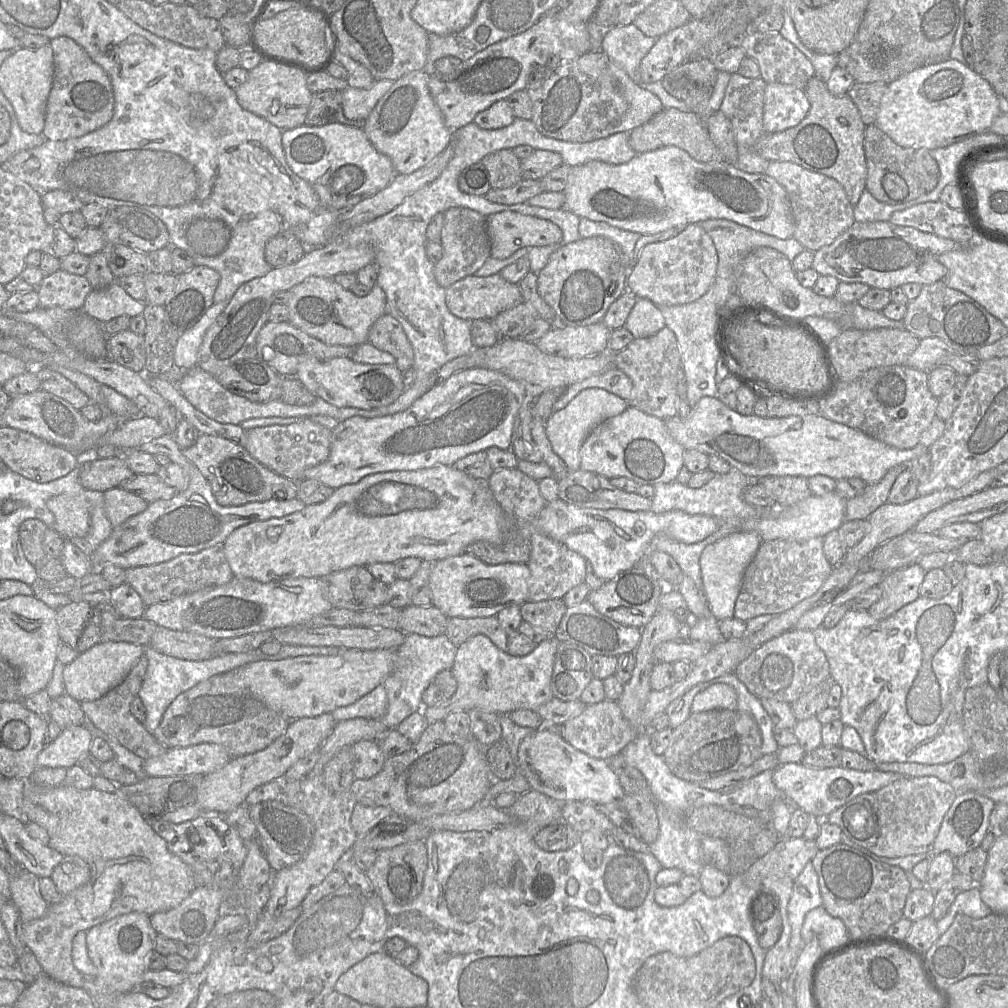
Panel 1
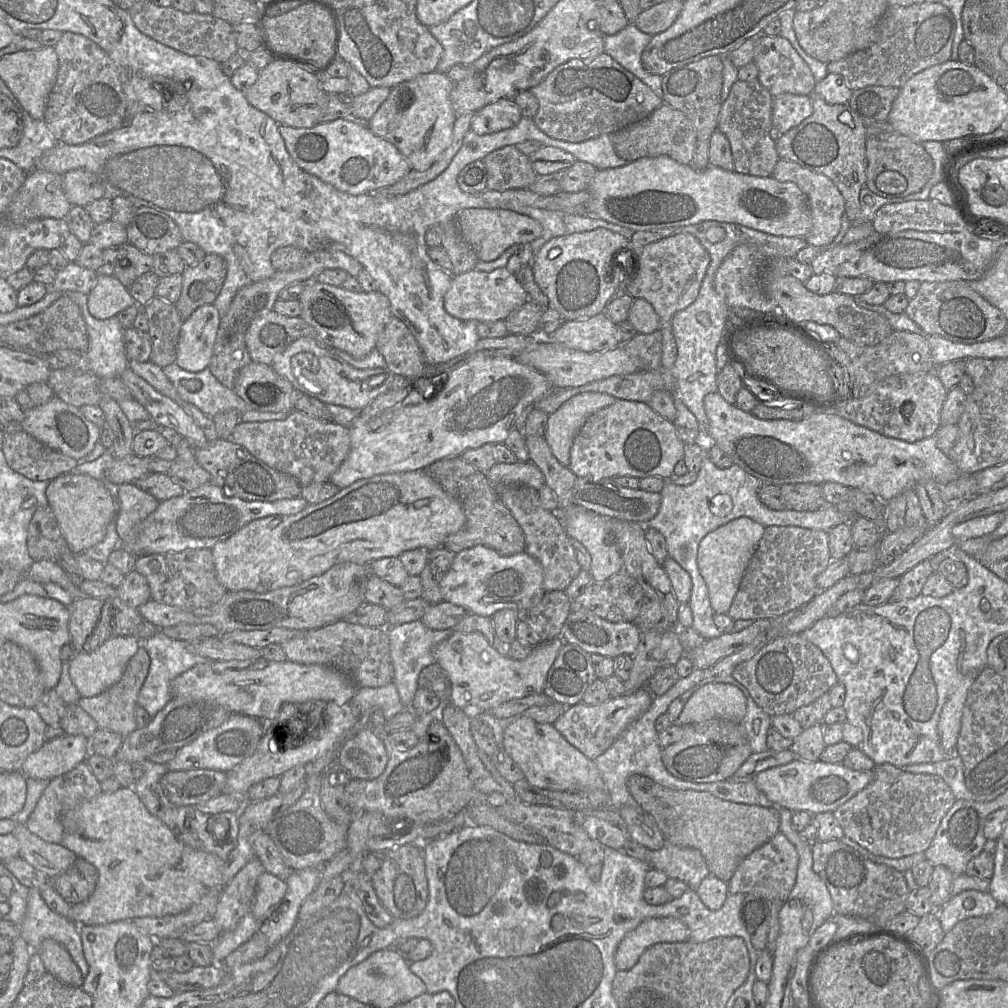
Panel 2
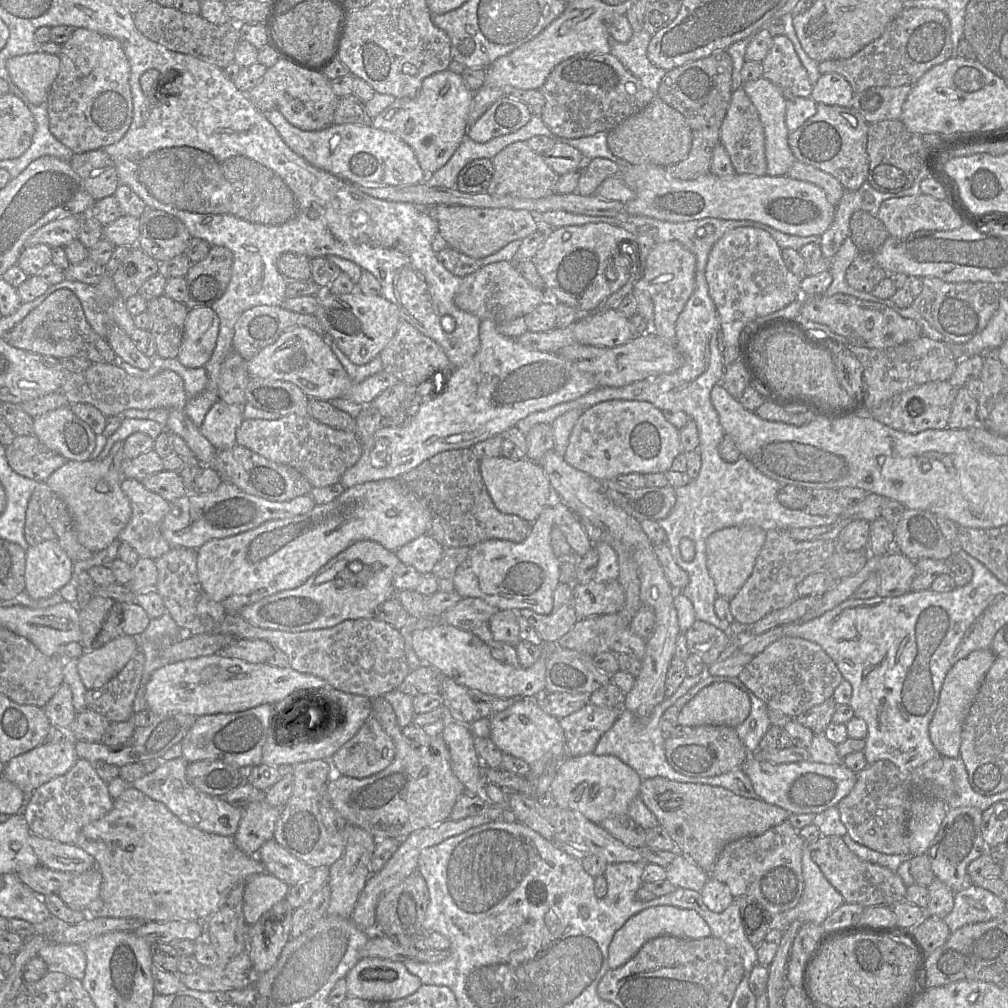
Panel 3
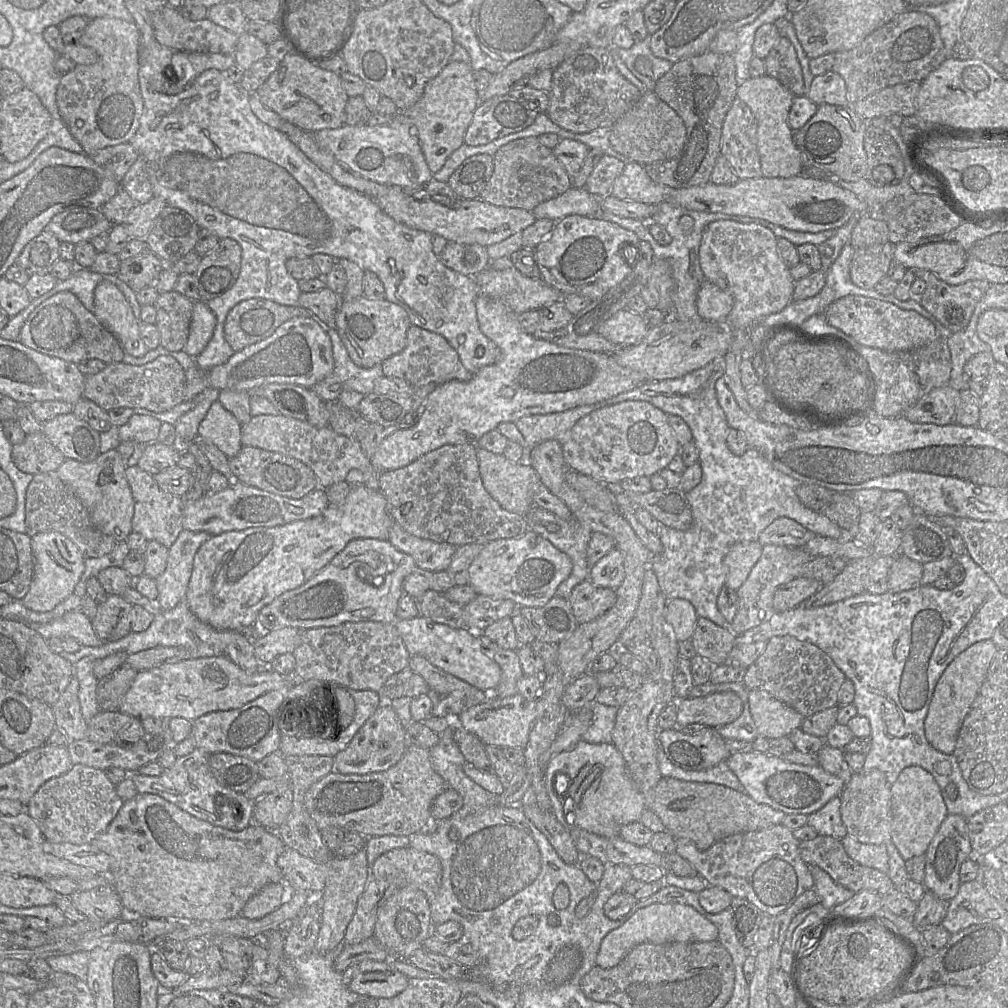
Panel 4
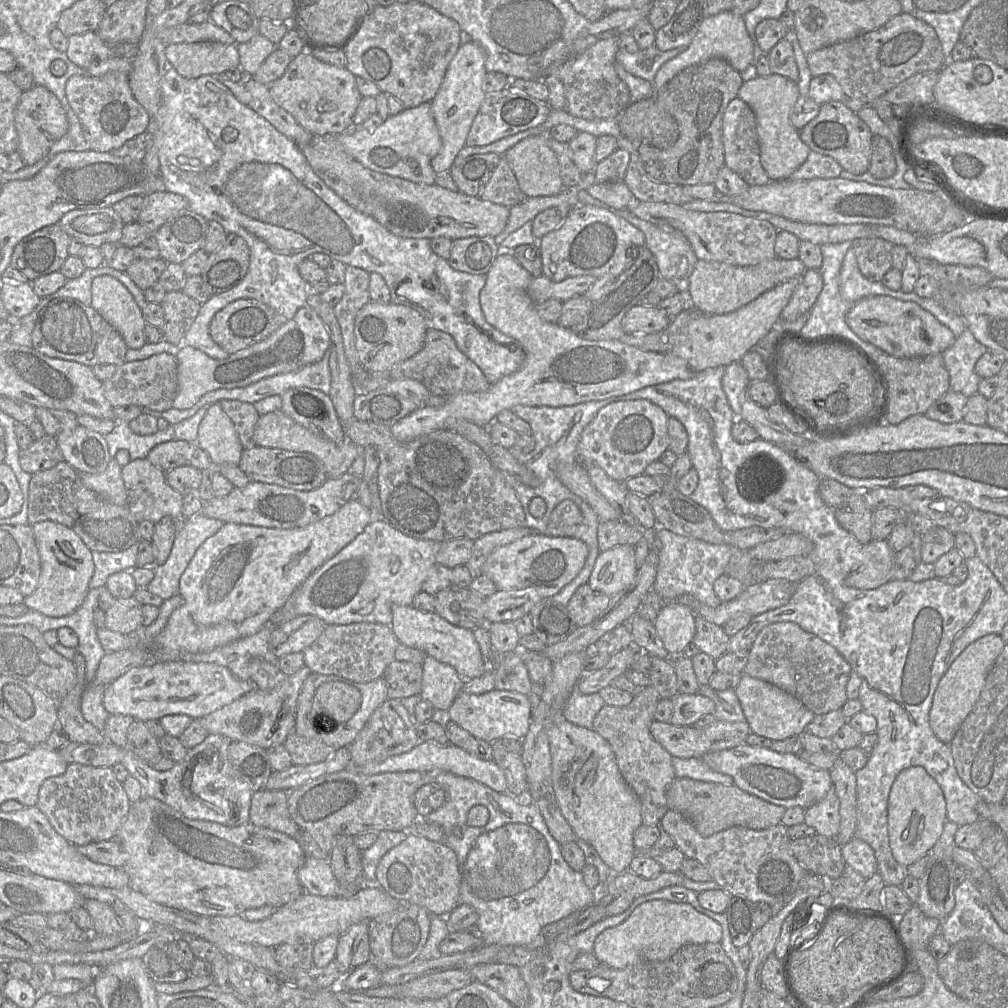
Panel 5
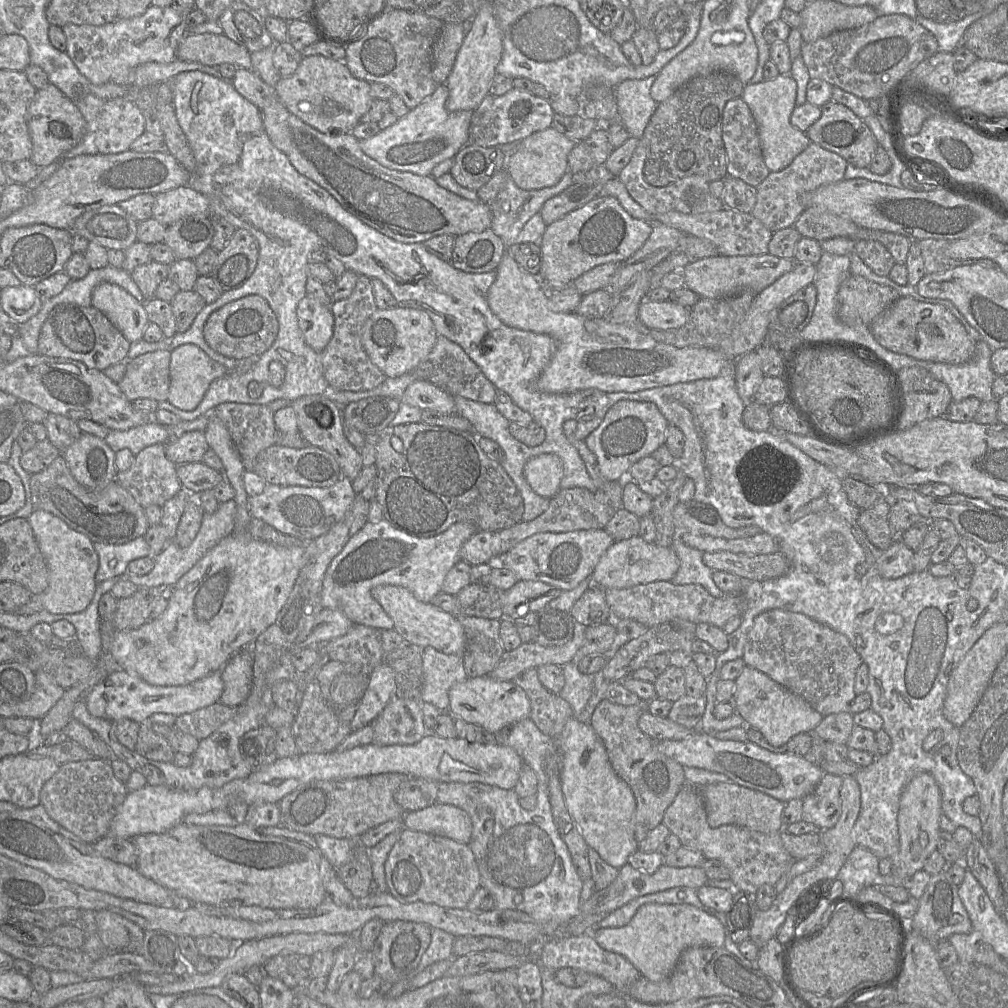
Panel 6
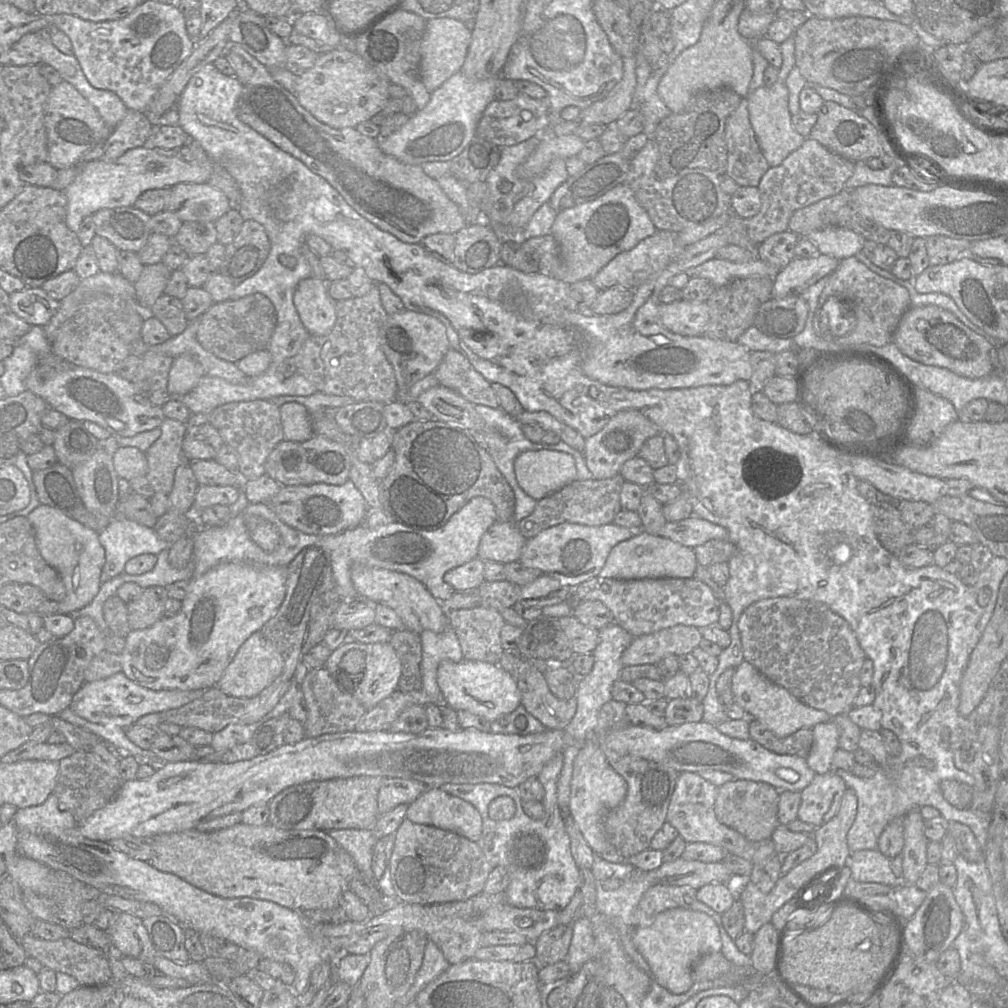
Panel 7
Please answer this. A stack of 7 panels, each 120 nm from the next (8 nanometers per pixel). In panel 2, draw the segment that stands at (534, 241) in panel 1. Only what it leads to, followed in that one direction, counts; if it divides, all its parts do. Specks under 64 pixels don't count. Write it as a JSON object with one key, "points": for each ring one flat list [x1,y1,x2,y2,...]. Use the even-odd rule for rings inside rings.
{"points":[[466,208,457,213,455,220,464,240,484,262,496,260,510,246,531,243,542,234,537,220,509,209]]}

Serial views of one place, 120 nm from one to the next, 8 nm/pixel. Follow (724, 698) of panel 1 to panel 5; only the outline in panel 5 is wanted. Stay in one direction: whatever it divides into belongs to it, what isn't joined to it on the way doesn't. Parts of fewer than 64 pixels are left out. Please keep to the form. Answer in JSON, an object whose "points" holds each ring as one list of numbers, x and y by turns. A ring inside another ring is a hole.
{"points":[[678,694,670,723,681,727,693,726,705,714,715,712,713,700,702,694]]}

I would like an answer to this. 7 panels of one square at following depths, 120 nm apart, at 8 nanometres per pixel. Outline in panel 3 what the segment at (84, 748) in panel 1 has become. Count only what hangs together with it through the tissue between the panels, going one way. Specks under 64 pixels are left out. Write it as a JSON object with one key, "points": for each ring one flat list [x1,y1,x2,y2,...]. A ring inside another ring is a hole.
{"points":[[75,741,46,743,11,759,3,776,23,792,33,792,50,780,67,773,77,762]]}

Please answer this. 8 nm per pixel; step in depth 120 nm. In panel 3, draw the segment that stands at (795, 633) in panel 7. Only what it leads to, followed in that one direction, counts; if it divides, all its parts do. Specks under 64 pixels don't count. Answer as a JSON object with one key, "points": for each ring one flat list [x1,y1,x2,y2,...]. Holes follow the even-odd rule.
{"points":[[785,635,755,655,737,677,770,710,780,711,792,719,831,698,835,689,843,681,836,664,820,645,803,638]]}

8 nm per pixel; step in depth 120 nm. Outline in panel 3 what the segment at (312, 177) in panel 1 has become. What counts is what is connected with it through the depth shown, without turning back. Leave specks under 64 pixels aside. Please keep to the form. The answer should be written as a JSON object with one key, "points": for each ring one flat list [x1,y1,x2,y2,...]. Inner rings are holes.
{"points":[[278,110,262,113,276,128,286,145,296,154,312,166,330,172,351,184,364,185,373,182,387,185,413,185,423,182,427,177,411,147,396,135,385,130,374,128,371,125,346,123,331,124,318,131,305,131,290,124]]}

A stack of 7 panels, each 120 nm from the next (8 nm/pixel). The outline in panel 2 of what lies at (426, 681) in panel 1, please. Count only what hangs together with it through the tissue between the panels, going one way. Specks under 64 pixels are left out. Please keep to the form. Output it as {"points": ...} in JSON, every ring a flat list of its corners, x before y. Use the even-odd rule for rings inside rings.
{"points":[[420,620,387,627,387,629,390,643,390,656,394,668,392,682,398,690,401,702,405,708,409,708,419,688,418,677,420,672,425,667,436,663,432,649,440,642,449,638,454,630,432,630,426,627]]}

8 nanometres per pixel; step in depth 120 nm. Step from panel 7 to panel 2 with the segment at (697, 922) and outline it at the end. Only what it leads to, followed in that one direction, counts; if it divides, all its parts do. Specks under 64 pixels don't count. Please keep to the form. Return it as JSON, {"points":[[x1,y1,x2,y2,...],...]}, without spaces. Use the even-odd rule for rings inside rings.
{"points":[[672,917,649,918,629,932,619,943,615,953,618,970,632,968,650,946,663,942,688,941,689,929]]}

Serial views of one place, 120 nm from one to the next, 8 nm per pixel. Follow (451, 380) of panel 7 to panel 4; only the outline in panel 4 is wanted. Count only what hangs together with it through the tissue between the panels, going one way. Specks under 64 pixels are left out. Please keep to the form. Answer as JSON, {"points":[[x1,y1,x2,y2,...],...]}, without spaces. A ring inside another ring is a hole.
{"points":[[413,324,407,331,405,348,384,360,381,365,384,376,402,378,414,387,430,383,441,385,451,380,469,381,474,375,463,366,457,351,442,335]]}

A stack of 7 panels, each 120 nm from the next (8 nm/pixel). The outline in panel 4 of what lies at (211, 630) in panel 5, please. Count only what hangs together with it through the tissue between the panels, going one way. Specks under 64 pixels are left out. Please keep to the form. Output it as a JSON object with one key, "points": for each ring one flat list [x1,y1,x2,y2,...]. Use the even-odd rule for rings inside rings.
{"points":[[352,485,352,488,346,499,341,504,330,505,318,516,299,520,285,525,275,527,253,527,239,531,224,532,219,535,212,536,209,540,201,545,194,557,193,570,189,581,186,599,191,612,203,623,209,624,213,628,222,631,238,631,245,633,250,638,256,637,257,629,251,629,256,624,256,619,260,610,271,603,281,594,300,587,311,579,316,573,321,571,345,546,353,539,372,538,378,540,389,540,390,529,393,525,393,519,387,510,387,501,380,490,373,490,365,485],[69,611,62,617,49,623,27,623,46,640,52,637,74,638,81,646,102,646,105,642,101,640,91,620,81,611]]}

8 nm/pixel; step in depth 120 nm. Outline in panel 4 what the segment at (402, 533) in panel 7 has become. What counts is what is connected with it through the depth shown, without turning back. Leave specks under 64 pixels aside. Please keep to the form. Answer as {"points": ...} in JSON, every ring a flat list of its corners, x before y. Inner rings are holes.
{"points":[[357,538,351,540,345,548,338,553,321,571,316,573,311,579,309,579,306,583,301,585,298,588,287,591,280,596,276,597,271,603,264,606,257,616,257,634,261,634,264,632,269,632,271,630,281,629,285,627,293,627,299,630,306,630,317,627,332,627,337,626,345,622,360,622,360,621,376,621,382,623,390,623,394,624,396,619,396,609,398,605,398,601,401,596,404,594,403,591,403,581,407,575,409,575,412,571,416,569,416,563,414,559,405,554,398,549,396,549,389,540,378,540,372,538],[364,568,366,572,366,578,363,578,359,575,359,569]]}

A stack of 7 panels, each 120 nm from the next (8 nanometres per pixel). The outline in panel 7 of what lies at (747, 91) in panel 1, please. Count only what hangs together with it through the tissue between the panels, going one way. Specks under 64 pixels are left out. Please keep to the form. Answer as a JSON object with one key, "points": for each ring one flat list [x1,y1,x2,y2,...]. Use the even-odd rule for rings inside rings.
{"points":[[747,98,726,120,727,168,725,175,739,186,758,187,769,165,751,126]]}

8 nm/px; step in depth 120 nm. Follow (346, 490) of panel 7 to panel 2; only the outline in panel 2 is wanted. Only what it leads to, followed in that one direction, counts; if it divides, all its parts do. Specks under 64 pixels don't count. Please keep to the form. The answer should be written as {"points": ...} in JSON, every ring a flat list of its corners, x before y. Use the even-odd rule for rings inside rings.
{"points":[[207,483,181,496,160,502,158,508,139,525,136,540,128,545,120,543,119,547,136,557,189,549,212,549,217,542,226,540,253,520,271,515,293,515,307,505,307,501,300,496,273,502,227,497,220,487]]}

